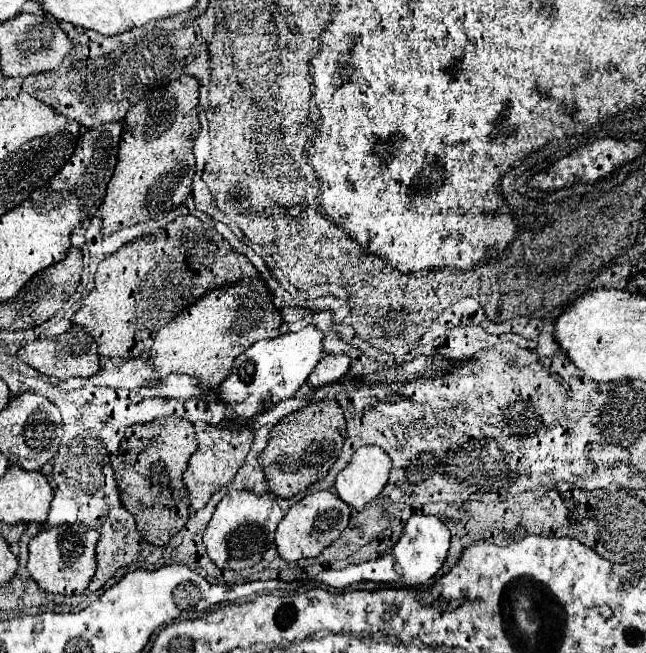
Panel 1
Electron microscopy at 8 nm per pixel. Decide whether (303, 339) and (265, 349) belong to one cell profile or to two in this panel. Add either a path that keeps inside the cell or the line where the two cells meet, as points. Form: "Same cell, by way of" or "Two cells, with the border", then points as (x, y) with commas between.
Same cell, by way of (284, 347)

